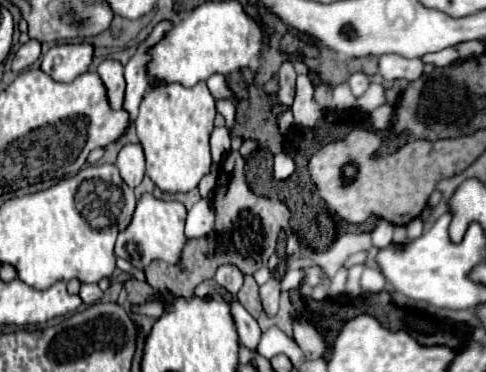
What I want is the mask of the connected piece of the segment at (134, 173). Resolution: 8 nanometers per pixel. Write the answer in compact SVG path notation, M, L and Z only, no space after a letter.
M126 144L116 160L116 166L120 170L120 176L124 178L124 182L130 188L136 188L142 178L144 178L144 170L146 170L146 162L144 162L144 152L140 144Z

